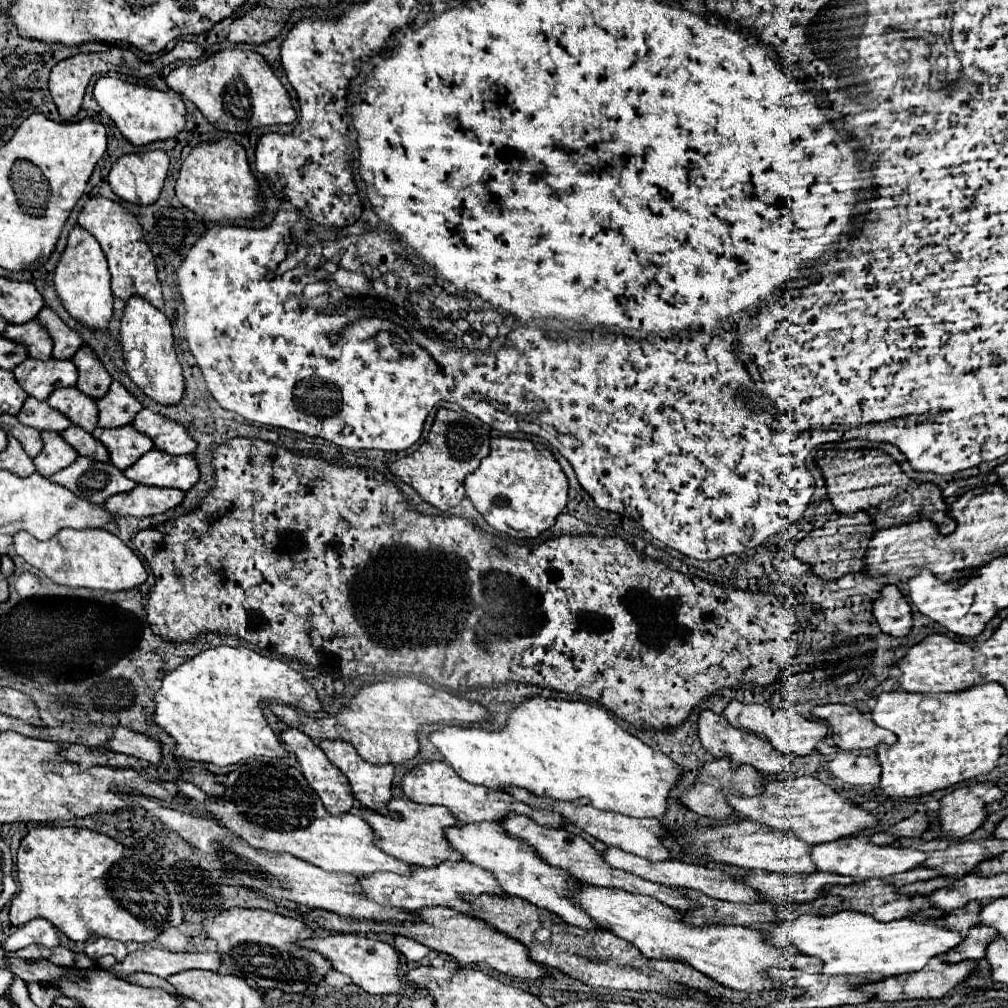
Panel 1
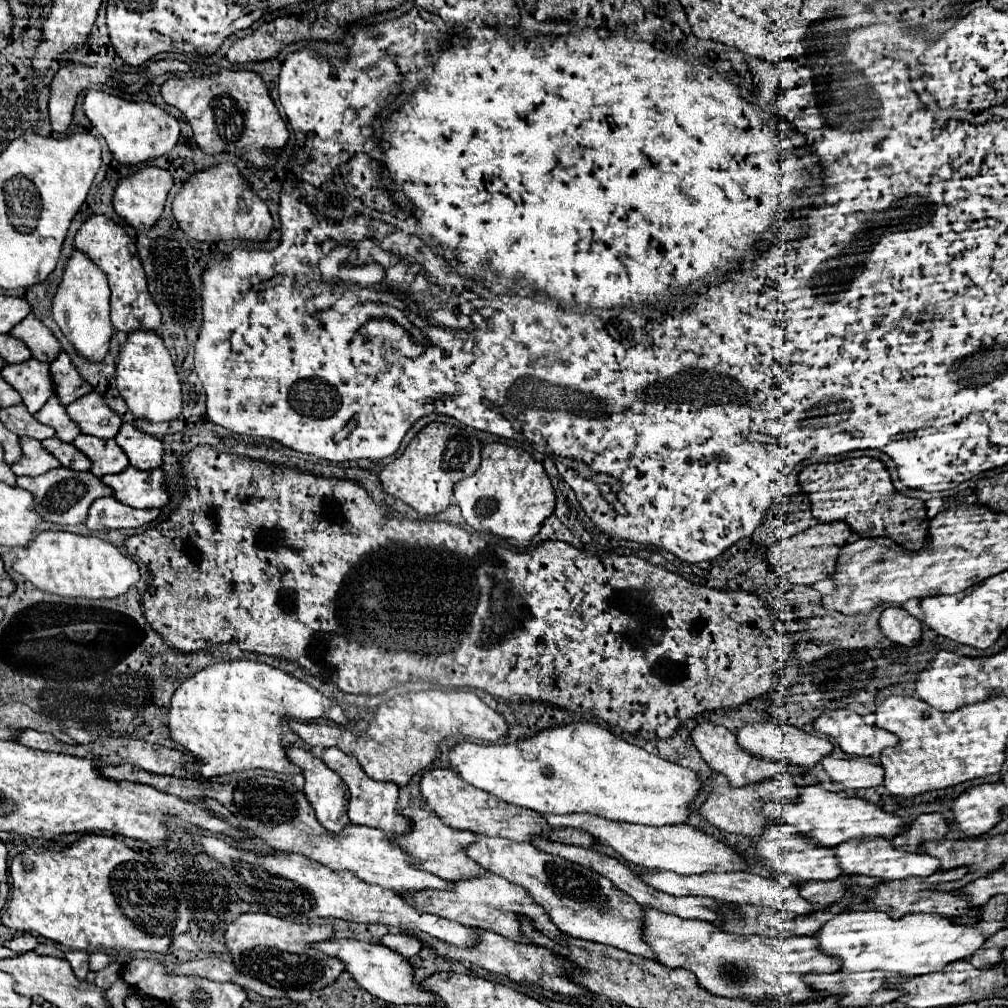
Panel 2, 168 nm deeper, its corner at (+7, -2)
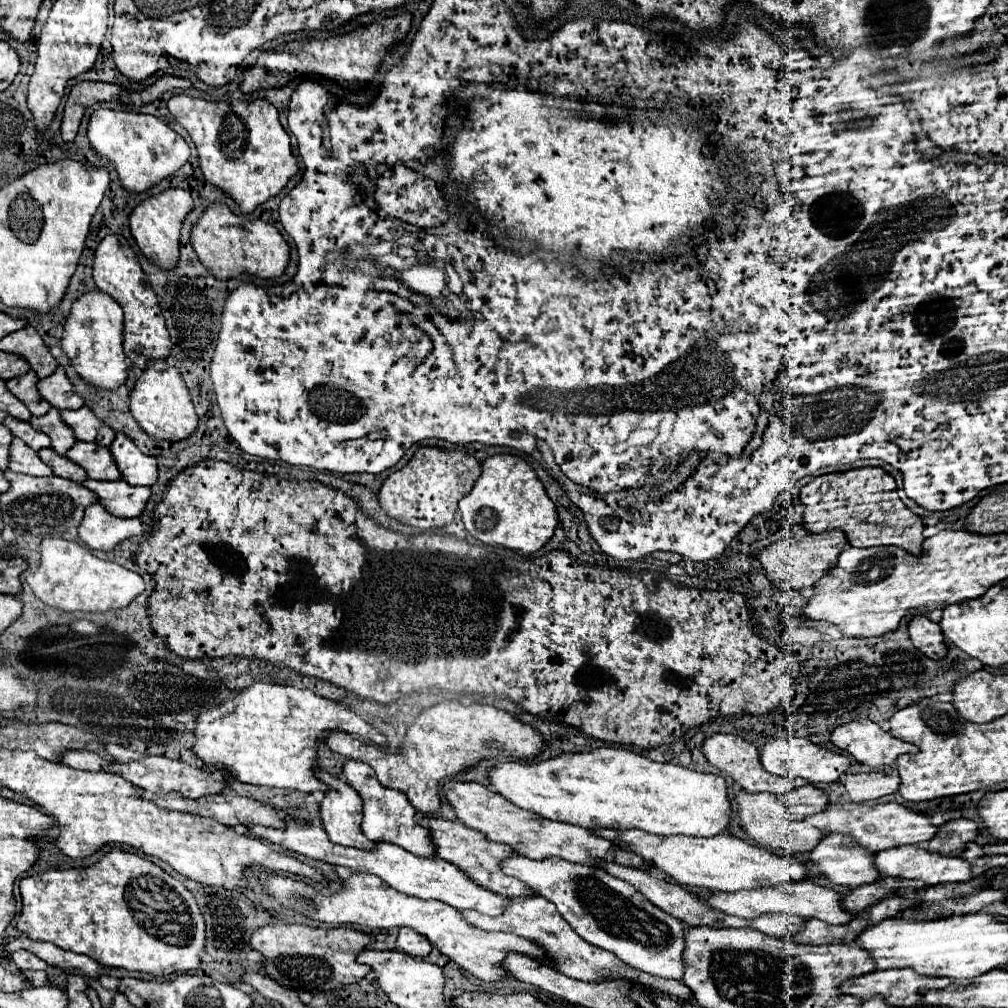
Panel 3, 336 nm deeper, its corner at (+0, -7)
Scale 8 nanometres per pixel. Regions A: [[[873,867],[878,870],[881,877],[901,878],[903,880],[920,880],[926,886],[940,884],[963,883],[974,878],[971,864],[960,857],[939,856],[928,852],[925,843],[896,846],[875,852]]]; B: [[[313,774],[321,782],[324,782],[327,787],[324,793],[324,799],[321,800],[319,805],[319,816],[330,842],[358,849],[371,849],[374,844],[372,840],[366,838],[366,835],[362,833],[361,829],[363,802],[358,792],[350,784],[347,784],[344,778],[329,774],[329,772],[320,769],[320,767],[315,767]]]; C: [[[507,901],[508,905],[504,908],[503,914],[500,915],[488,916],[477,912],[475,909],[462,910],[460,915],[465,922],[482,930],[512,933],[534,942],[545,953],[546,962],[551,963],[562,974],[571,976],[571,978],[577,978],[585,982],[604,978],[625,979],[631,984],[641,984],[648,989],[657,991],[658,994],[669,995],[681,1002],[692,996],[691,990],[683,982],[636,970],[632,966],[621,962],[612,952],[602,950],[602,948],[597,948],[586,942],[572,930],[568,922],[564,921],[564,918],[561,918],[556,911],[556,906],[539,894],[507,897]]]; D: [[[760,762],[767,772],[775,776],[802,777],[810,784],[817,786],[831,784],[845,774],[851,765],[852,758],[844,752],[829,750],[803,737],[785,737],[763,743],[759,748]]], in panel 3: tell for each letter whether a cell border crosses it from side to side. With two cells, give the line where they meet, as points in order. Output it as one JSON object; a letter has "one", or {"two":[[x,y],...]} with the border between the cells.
{"A":"one","B":"one","C":"one","D":"one"}

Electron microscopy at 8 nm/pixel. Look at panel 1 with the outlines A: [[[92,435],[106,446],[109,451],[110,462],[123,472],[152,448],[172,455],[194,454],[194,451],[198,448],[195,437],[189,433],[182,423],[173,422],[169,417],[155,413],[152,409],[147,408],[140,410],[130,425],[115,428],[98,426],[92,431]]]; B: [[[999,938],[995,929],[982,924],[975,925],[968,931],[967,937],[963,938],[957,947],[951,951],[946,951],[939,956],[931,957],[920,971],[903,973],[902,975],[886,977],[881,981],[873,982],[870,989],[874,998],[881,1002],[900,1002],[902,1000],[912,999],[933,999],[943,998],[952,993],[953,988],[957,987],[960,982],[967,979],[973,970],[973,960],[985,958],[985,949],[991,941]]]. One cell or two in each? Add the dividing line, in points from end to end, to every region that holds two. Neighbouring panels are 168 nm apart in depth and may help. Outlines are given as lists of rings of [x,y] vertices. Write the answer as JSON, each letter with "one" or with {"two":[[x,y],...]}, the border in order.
{"A":{"two":[[130,424],[144,433],[152,442],[153,447]]},"B":{"two":[[940,955],[948,962],[962,959],[972,960]]}}

